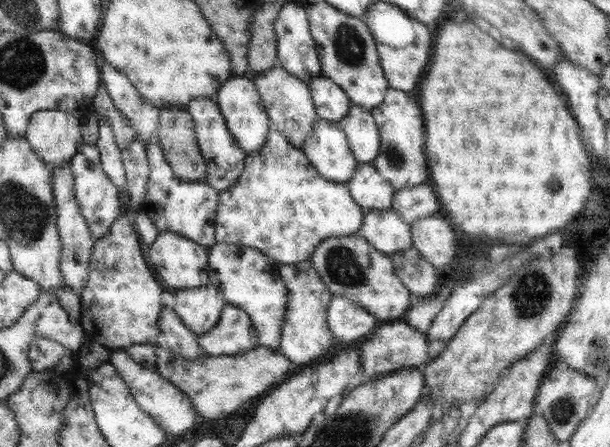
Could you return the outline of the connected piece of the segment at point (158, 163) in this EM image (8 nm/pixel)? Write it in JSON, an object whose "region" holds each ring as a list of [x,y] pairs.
{"region":[[[157,141],[148,142],[146,151],[150,177],[141,204],[142,211],[154,222],[158,233],[169,231],[201,246],[213,247],[216,244],[215,221],[220,192],[206,182],[183,181],[175,176]]]}

